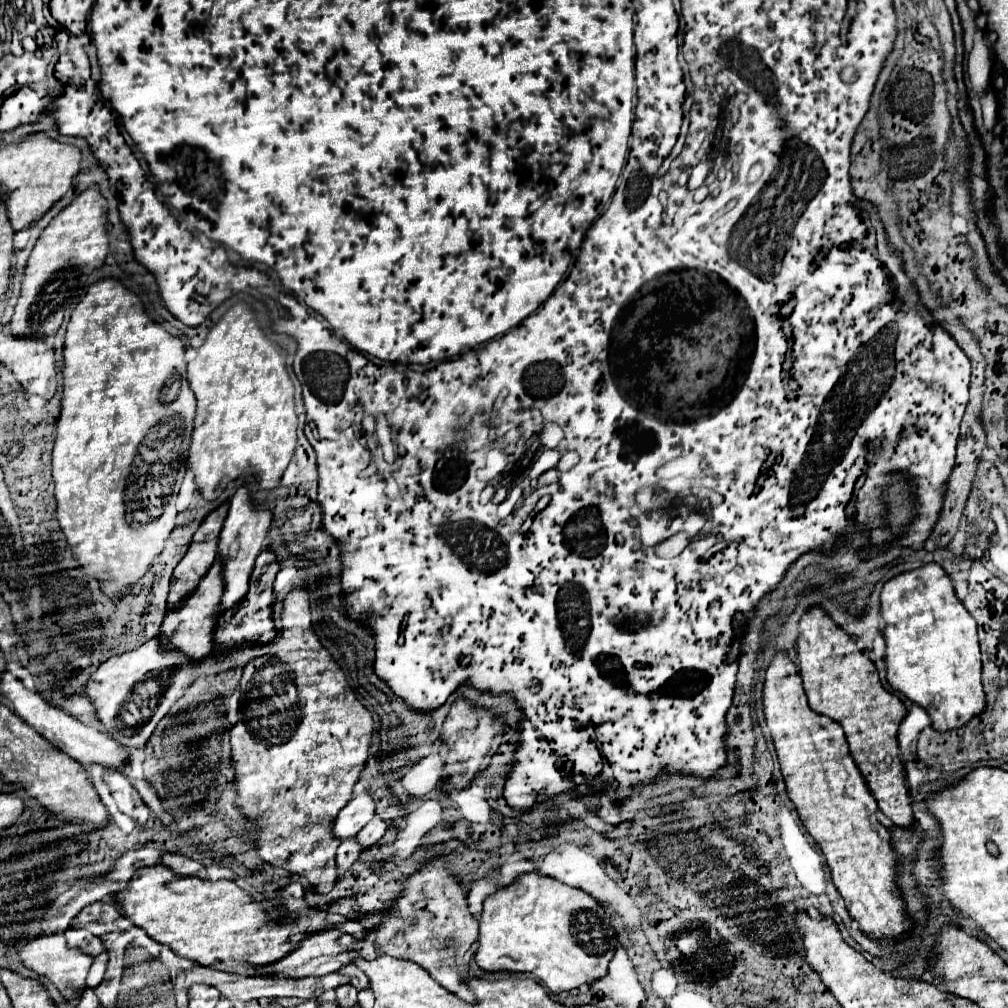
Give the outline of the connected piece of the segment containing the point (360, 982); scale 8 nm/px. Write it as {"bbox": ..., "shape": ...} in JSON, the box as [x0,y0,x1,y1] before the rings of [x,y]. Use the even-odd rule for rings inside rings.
{"bbox":[338,964,368,990],"shape":[[[354,964],[342,966],[342,968],[338,970],[338,974],[346,974],[346,976],[350,978],[350,984],[352,984],[356,990],[362,990],[362,988],[368,986],[368,976],[366,976],[360,968],[356,968]]]}

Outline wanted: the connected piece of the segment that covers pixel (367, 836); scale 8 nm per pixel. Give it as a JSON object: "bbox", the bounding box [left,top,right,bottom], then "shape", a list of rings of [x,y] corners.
{"bbox":[358,814,388,848],"shape":[[[376,814],[360,832],[358,832],[358,840],[360,840],[360,846],[362,848],[368,848],[368,846],[372,846],[372,844],[376,844],[382,836],[384,836],[384,832],[386,832],[386,828],[388,828],[388,824]]]}

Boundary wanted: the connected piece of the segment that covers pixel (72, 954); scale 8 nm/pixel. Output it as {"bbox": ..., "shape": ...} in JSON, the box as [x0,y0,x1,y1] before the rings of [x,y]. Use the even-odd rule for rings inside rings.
{"bbox":[20,936,92,992],"shape":[[[40,936],[20,950],[22,962],[36,974],[50,978],[60,992],[82,988],[92,956],[80,948],[68,948],[62,936]]]}

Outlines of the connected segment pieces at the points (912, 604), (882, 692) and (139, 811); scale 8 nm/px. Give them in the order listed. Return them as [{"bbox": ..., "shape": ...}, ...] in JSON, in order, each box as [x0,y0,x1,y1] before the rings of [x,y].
[{"bbox":[880,562,986,732],"shape":[[[936,562],[924,564],[922,568],[902,572],[884,582],[880,590],[880,612],[886,620],[884,642],[886,642],[886,680],[890,686],[908,696],[918,706],[924,706],[932,718],[932,726],[940,732],[964,726],[972,716],[980,714],[986,706],[982,690],[982,666],[978,648],[978,628],[972,614],[964,608],[952,588],[952,580]]]},{"bbox":[796,606,914,826],"shape":[[[810,606],[798,624],[798,650],[796,650],[800,676],[808,704],[814,712],[828,716],[842,724],[850,754],[860,768],[870,792],[874,794],[880,810],[896,824],[910,826],[914,822],[908,788],[904,782],[904,766],[898,758],[898,724],[904,718],[904,704],[898,696],[882,688],[874,662],[864,650],[856,648],[850,634],[838,626],[822,606]]]},{"bbox":[104,768,150,824],"shape":[[[112,768],[105,769],[104,773],[104,780],[108,782],[112,796],[118,802],[118,810],[136,820],[138,824],[146,824],[146,820],[150,818],[150,808],[142,802],[130,780]]]}]

